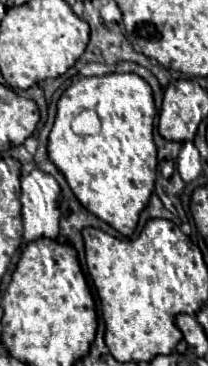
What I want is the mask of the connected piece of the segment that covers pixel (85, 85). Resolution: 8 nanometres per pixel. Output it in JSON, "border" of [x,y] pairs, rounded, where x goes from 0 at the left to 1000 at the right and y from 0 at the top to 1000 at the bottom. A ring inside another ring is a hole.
{"border":[[[538,197],[500,208],[423,208],[423,213],[385,213],[365,230],[327,235],[298,251],[279,273],[279,311],[231,372],[231,432],[308,475],[375,552],[596,645],[625,645],[644,634],[663,590],[683,568],[712,557],[740,519],[750,459],[760,459],[750,399],[731,383],[740,317],[750,317],[750,290],[740,290],[731,246],[673,208],[587,202],[587,197]]]}

